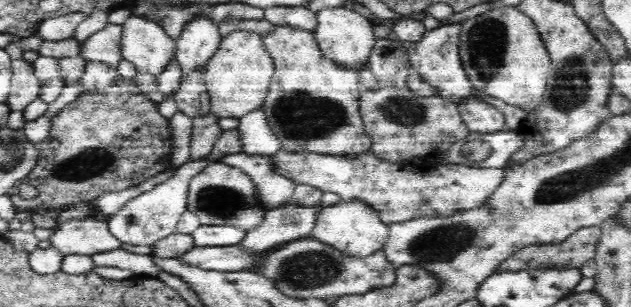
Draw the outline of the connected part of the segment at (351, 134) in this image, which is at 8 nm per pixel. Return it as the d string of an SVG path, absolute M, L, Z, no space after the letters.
M278 27L275 34L262 38L262 41L275 64L275 74L261 111L281 149L288 152L346 156L350 159L370 154L374 139L364 127L364 117L360 110L360 96L363 89L359 75L349 70L342 70L337 64L330 62L320 50L315 35L308 31Z

